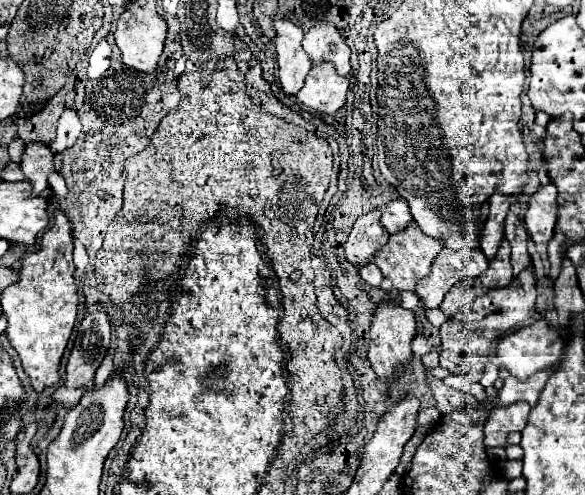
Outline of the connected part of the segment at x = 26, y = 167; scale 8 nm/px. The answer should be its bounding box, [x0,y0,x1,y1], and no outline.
[19,142,53,196]

